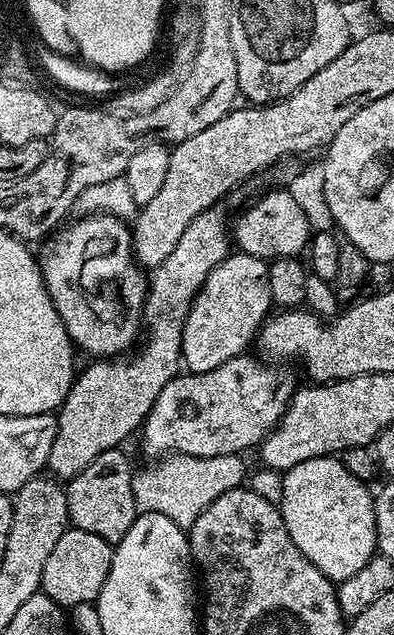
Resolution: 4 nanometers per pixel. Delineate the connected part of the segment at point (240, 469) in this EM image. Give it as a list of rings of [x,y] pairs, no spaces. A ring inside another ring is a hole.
[[[173,453],[155,461],[152,466],[137,471],[133,477],[135,506],[137,513],[165,514],[180,528],[191,528],[198,515],[215,498],[220,497],[226,490],[241,487],[248,478],[248,469],[244,458],[234,455],[182,455]]]

